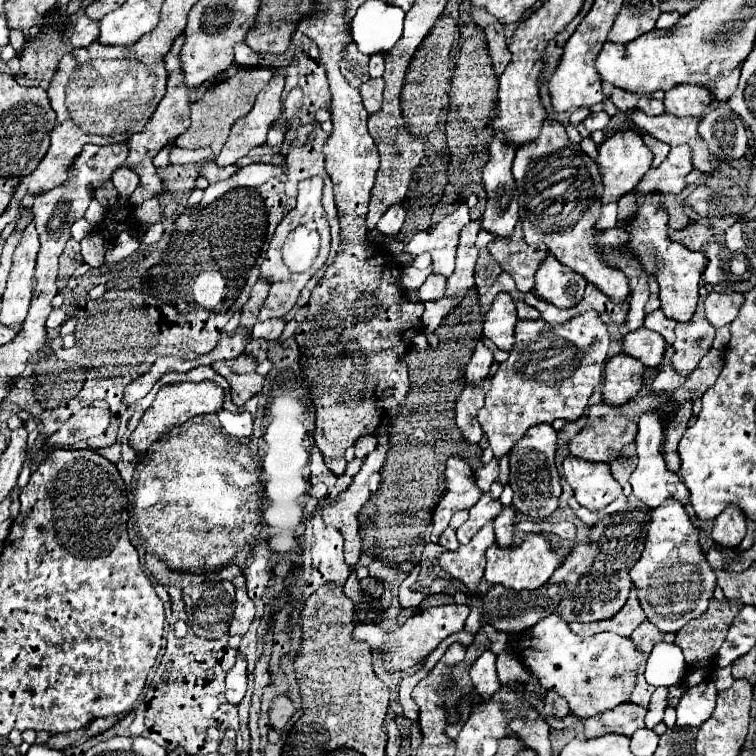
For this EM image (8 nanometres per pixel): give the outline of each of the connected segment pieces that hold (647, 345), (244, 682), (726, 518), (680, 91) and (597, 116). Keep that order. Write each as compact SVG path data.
M640 327L636 331L628 331L622 339L624 353L638 359L646 367L654 369L660 365L664 351L666 351L666 341L660 337L656 331L650 331L646 327Z
M238 655L238 661L232 671L228 671L226 677L226 697L232 705L240 705L248 689L248 673L246 673L246 661L242 655Z
M730 505L714 521L712 539L722 547L738 547L746 535L746 517L744 513Z
M676 85L664 95L664 107L674 117L700 117L708 109L712 93L700 85Z
M600 111L600 113L590 113L582 123L592 133L596 129L604 129L608 125L608 121L610 121L610 115L606 111Z

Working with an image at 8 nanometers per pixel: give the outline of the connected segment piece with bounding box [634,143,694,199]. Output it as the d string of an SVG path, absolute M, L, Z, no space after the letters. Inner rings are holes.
M676 145L670 149L670 155L666 161L662 161L660 167L650 169L640 185L636 185L634 193L638 199L644 199L648 193L660 193L660 195L678 195L686 183L686 175L692 171L692 155L690 155L690 145Z

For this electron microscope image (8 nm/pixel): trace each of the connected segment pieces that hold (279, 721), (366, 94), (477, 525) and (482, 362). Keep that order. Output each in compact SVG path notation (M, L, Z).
M284 695L274 699L274 705L270 709L270 723L276 731L284 731L288 727L288 721L296 713L298 705L294 701L288 701Z
M382 77L362 83L360 93L362 93L362 103L364 103L364 109L368 111L368 115L380 111L380 107L382 107L382 91L384 91L384 79Z
M488 493L482 495L480 501L470 509L470 519L458 527L458 541L468 543L498 513L500 513L500 501L492 499Z
M478 341L474 355L472 355L468 369L466 369L466 383L480 385L480 381L484 381L484 377L488 377L490 365L492 365L492 351L486 349L482 341Z

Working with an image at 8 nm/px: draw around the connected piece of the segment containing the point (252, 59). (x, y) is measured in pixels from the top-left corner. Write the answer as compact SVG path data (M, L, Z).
M246 43L236 45L234 53L236 53L236 65L240 65L240 67L244 68L258 67L260 53L253 51Z

